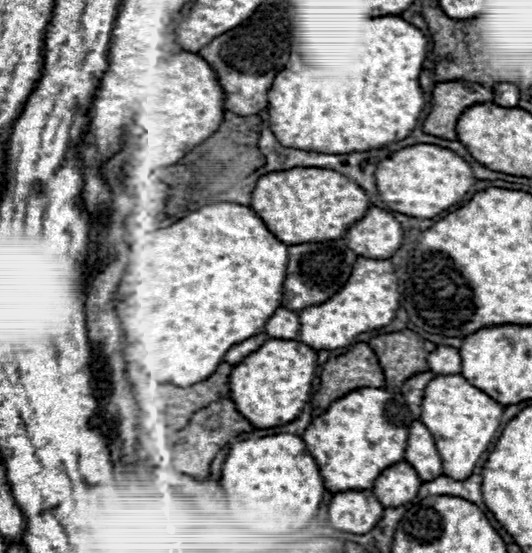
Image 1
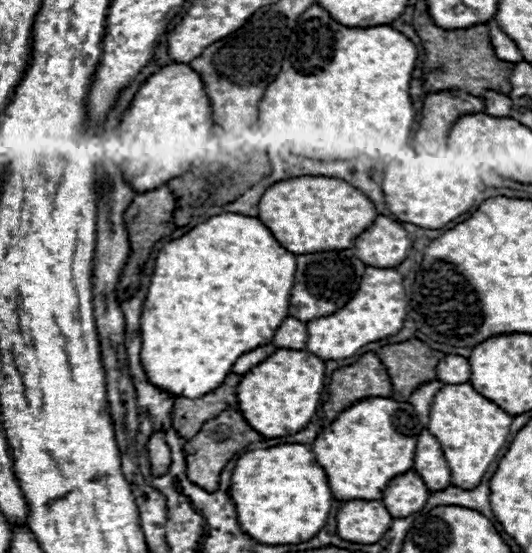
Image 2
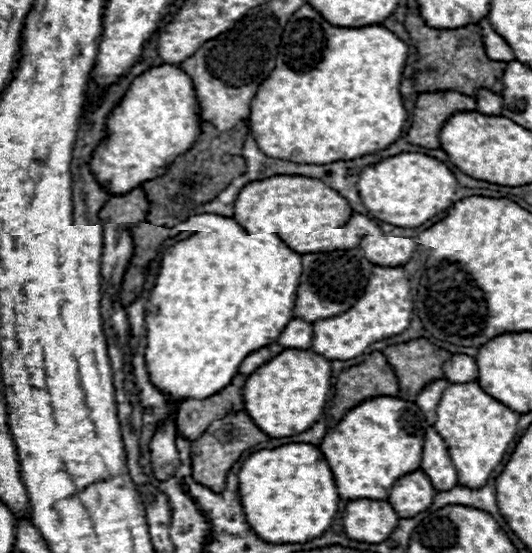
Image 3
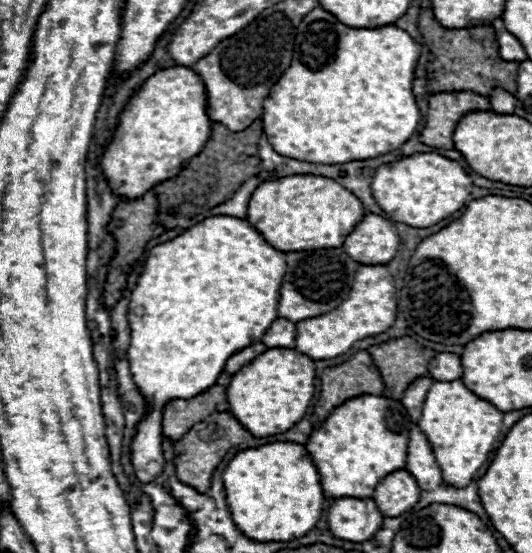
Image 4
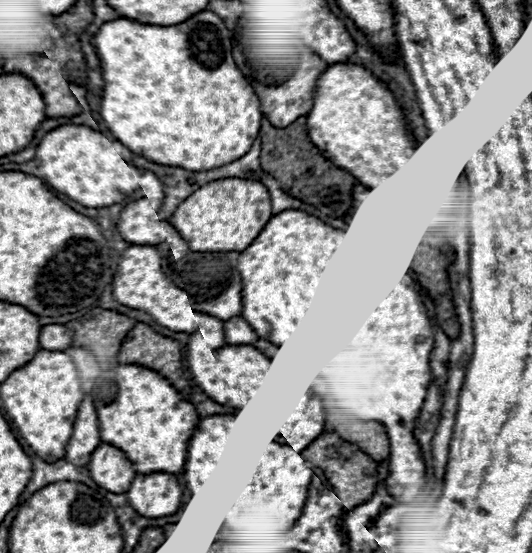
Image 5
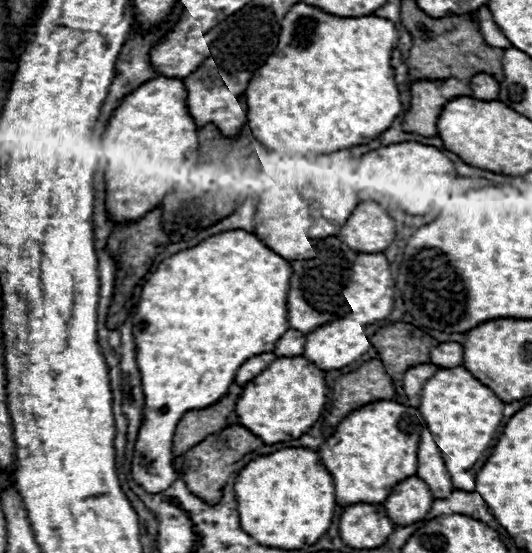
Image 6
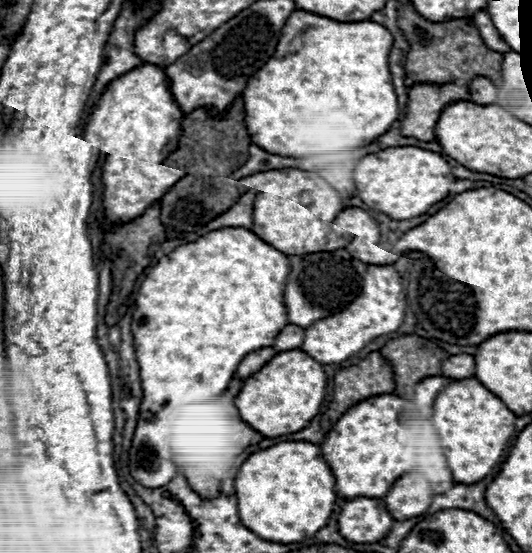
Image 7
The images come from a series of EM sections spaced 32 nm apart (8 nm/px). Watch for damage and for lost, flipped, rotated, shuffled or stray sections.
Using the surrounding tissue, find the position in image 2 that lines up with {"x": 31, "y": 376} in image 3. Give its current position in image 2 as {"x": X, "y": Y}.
{"x": 24, "y": 376}

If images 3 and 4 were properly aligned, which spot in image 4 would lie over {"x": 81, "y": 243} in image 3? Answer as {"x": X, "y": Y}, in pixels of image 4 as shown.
{"x": 66, "y": 243}

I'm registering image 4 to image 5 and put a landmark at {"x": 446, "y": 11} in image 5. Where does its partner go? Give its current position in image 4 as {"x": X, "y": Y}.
{"x": 74, "y": 12}

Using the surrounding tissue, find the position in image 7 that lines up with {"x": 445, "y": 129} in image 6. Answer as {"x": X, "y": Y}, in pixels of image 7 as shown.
{"x": 445, "y": 134}

